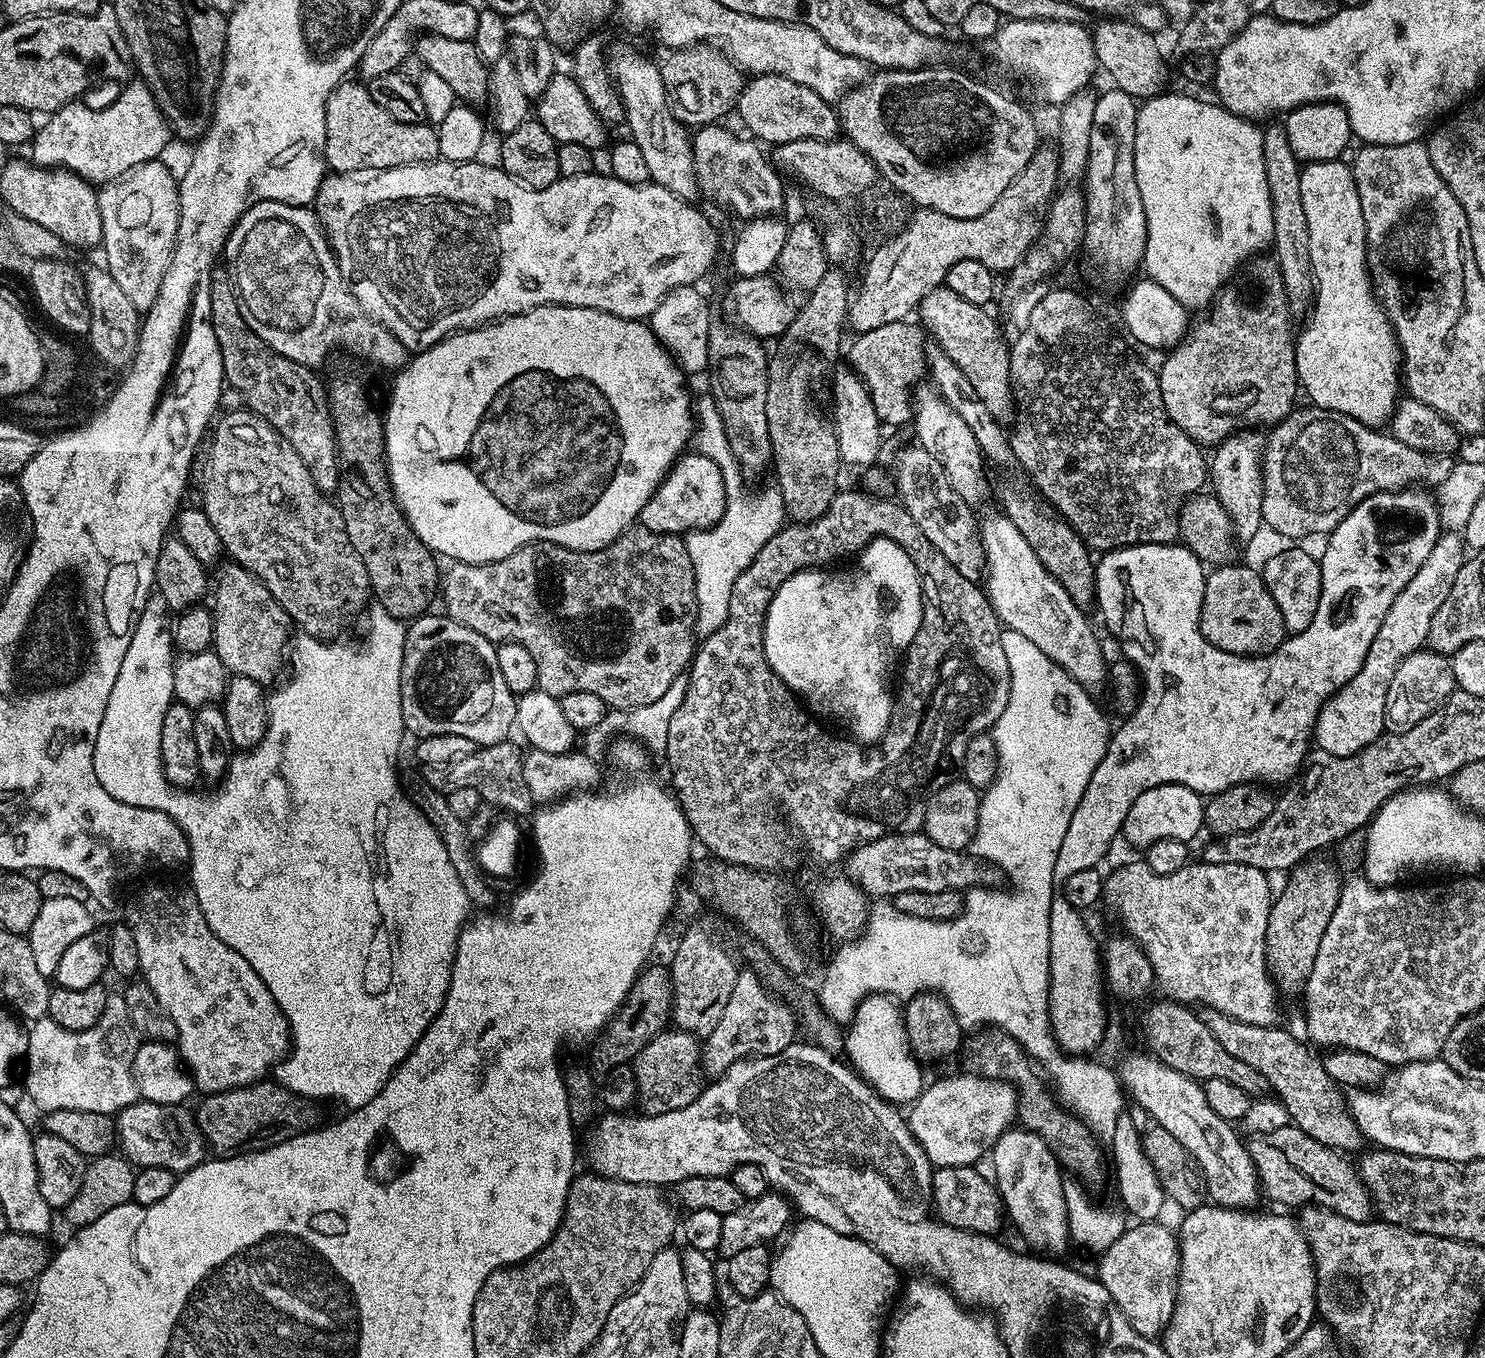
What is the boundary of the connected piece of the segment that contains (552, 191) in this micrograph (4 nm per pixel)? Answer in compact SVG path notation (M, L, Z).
M438 159L433 160L430 164L407 164L397 168L381 168L375 172L338 172L325 175L324 180L320 184L320 189L314 201L314 211L320 217L320 224L324 227L324 233L328 236L328 243L332 245L332 252L336 256L336 261L340 264L344 279L348 282L348 289L354 294L354 298L358 298L358 302L367 310L368 314L373 316L379 324L386 326L386 330L390 330L390 334L394 334L394 338L398 338L398 342L402 342L402 346L407 348L409 353L425 352L426 349L433 348L439 340L445 340L454 332L478 328L481 324L491 324L497 320L504 319L506 316L521 316L524 312L541 308L543 304L565 304L567 308L597 308L606 314L614 314L618 318L644 320L651 317L652 311L658 306L658 302L662 302L662 298L666 298L668 292L673 292L676 288L699 285L701 283L699 280L711 270L712 263L715 262L716 255L720 252L720 236L716 233L715 226L695 208L697 205L681 200L680 197L670 190L666 190L657 184L651 182L647 184L627 184L617 180L611 174L605 174L605 176L589 174L587 176L566 176L554 181L553 184L545 188L527 188L526 185L515 180L513 176L509 176L503 168L499 166L491 168L488 164L480 163L455 164L449 160Z

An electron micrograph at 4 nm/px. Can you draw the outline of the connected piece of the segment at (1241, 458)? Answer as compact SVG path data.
M1241 430L1232 433L1221 444L1215 445L1213 456L1210 456L1210 488L1222 502L1226 514L1230 514L1232 533L1237 541L1252 540L1259 534L1264 524L1262 502L1264 501L1264 466L1262 449L1266 444L1265 437L1259 436L1256 430Z

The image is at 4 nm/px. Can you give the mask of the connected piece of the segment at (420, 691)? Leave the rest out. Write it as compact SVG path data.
M439 614L440 616L432 615L418 616L407 625L408 637L404 643L404 661L402 662L402 674L400 675L400 701L402 702L402 718L404 719L405 729L411 735L413 732L416 738L432 735L462 735L464 738L472 739L479 746L507 741L510 736L508 731L513 731L516 723L517 697L512 695L510 686L506 686L506 682L502 679L502 670L498 670L497 645L493 644L491 640L487 640L482 634L462 626L457 620L452 620L446 614Z

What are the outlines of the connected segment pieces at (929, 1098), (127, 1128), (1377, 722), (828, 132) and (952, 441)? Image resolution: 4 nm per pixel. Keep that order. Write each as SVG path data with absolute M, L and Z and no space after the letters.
M970 1072L970 1074L954 1074L952 1076L946 1076L934 1083L932 1081L925 1087L924 1091L920 1093L920 1096L917 1100L913 1101L911 1108L909 1109L907 1115L908 1127L911 1132L914 1133L916 1140L923 1148L923 1152L927 1154L928 1160L931 1161L933 1167L942 1167L946 1166L956 1166L956 1165L966 1165L971 1167L978 1161L983 1155L984 1157L991 1151L991 1148L994 1142L997 1141L997 1138L1001 1136L1004 1132L1008 1130L1013 1125L1015 1121L1017 1112L1019 1111L1019 1091L1015 1085L1012 1085L1007 1080L1003 1080L1000 1077L991 1077L991 1076L982 1076L977 1073Z
M138 1098L130 1106L115 1113L116 1144L124 1159L137 1169L162 1166L162 1170L177 1174L186 1173L204 1163L204 1136L196 1124L195 1115L186 1109L179 1104L159 1104Z
M1456 530L1445 531L1430 550L1430 558L1422 562L1422 570L1410 578L1406 590L1394 598L1394 606L1382 618L1382 626L1378 626L1378 634L1374 634L1374 642L1370 642L1370 654L1366 654L1366 662L1362 662L1362 670L1350 678L1346 686L1342 686L1322 706L1316 719L1314 744L1317 749L1335 756L1358 754L1370 742L1374 742L1386 731L1386 694L1390 690L1390 681L1394 678L1394 670L1410 654L1421 651L1428 643L1430 622L1434 622L1434 614L1438 614L1438 606L1446 602L1446 594L1450 594L1450 586L1454 586L1454 578L1458 578L1458 570L1462 570L1466 559L1466 545L1463 535Z
M753 75L741 90L735 111L740 112L741 122L753 133L748 132L757 141L769 146L794 142L798 138L834 140L842 132L837 109L829 101L818 98L814 90L781 76Z
M930 384L919 385L912 394L912 424L916 426L919 447L934 458L946 472L947 481L965 498L980 496L988 488L988 480L980 469L982 453L974 438L974 430L945 402L944 397Z

